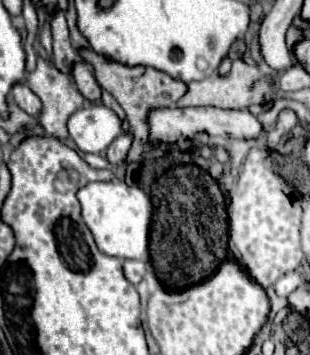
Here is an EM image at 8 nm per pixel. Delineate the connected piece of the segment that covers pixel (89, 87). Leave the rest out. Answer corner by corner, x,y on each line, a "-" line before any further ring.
78,60
72,64
72,72
70,72
76,88
92,102
100,102
100,86
96,82
96,78
92,76
90,68
86,66
84,60

